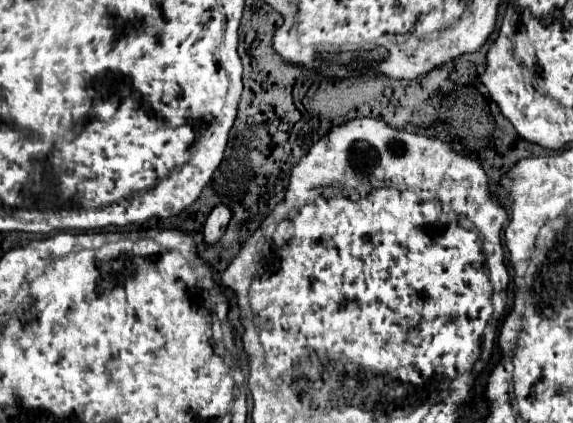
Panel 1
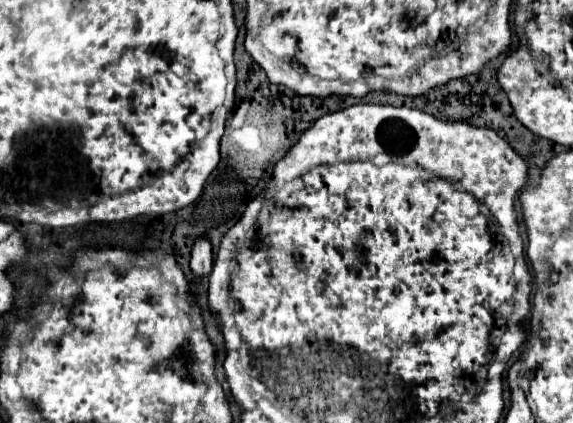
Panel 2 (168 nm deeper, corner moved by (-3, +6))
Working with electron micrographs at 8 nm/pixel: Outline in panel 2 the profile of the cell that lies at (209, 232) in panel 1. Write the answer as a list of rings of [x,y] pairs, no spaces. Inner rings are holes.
[[[199,237],[191,251],[191,271],[195,275],[209,275],[213,267],[213,249],[207,237]]]

